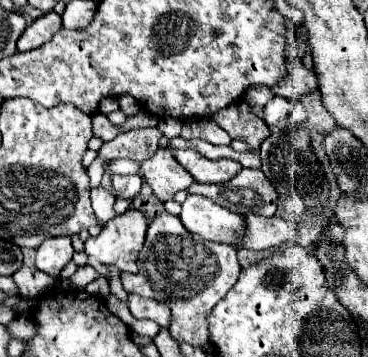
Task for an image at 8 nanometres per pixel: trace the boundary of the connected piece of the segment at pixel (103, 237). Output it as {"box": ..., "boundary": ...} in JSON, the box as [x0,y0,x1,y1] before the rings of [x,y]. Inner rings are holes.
{"box":[84,210,148,272],"boundary":[[[128,210],[110,220],[104,230],[84,242],[84,252],[92,262],[118,268],[120,272],[138,272],[136,258],[146,238],[148,222],[140,210]]]}

